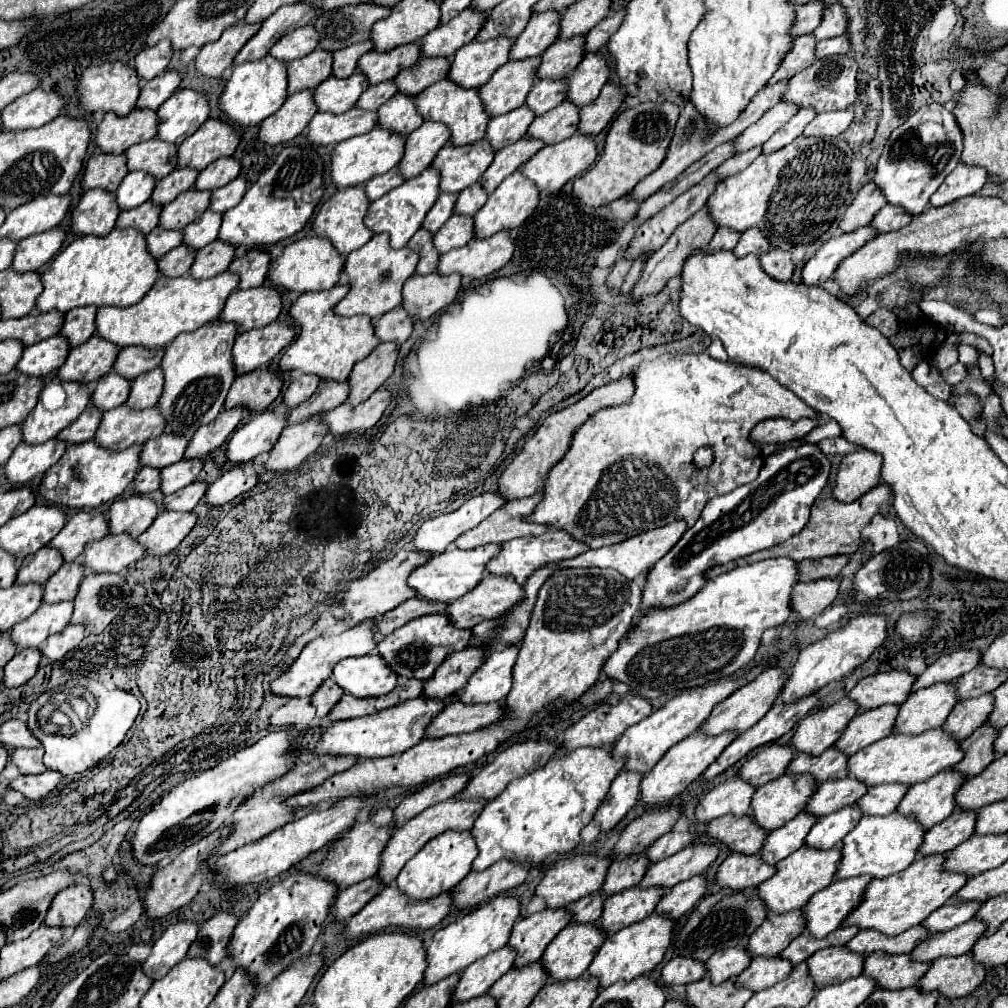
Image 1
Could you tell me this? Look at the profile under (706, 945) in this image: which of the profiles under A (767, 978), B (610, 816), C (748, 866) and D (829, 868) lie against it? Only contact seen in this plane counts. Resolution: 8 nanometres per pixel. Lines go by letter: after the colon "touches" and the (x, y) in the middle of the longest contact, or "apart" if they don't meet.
A: apart
B: apart
C: touches (736, 889)
D: touches (762, 899)

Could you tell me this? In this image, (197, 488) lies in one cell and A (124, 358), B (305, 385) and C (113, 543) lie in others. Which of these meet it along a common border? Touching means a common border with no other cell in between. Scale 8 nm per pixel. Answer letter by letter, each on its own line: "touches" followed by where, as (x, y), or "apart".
A: apart
B: apart
C: apart

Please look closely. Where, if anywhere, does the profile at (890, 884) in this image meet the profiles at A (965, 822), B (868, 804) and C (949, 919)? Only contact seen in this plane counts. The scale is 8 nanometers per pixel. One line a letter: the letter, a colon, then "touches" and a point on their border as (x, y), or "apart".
A: touches (933, 853)
B: apart
C: touches (935, 910)

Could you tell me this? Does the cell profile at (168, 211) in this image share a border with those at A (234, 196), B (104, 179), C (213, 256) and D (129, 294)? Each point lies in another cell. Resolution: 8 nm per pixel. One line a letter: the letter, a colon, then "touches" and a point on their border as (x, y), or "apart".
A: touches (210, 199)
B: apart
C: apart
D: apart

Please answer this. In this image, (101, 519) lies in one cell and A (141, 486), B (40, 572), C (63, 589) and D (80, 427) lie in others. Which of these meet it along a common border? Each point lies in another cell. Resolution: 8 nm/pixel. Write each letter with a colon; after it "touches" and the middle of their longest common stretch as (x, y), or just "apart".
A: apart
B: touches (57, 550)
C: touches (71, 560)
D: apart

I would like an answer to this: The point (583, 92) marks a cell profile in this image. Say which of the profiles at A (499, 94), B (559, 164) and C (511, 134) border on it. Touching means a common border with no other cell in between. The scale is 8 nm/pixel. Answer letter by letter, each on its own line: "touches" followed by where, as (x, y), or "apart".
A: apart
B: apart
C: apart

